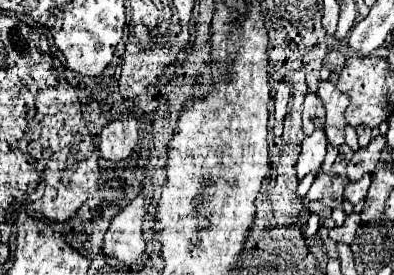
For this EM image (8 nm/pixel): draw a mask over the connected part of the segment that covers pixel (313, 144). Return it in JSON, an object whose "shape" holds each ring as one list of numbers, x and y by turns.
{"shape":[[315,129,303,139,303,151,297,161,297,177,303,179,307,173,317,173,323,165,327,149,327,137,323,129]]}

